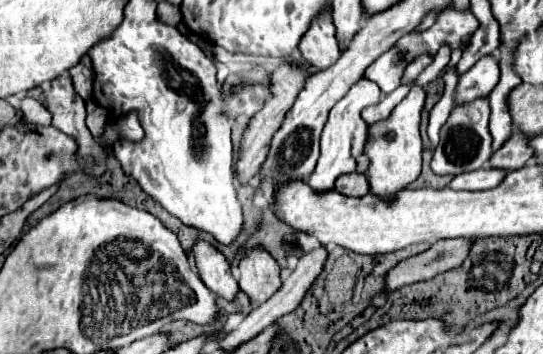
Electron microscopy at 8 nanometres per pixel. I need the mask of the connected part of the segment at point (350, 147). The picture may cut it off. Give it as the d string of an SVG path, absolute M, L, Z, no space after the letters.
M360 79L330 111L328 123L324 127L322 139L320 139L320 159L318 165L314 169L314 173L308 179L308 185L314 187L314 191L328 191L334 189L334 183L340 175L346 173L354 173L356 169L356 155L364 149L364 141L366 141L366 123L362 121L362 109L368 105L376 105L380 99L380 91L378 87L374 87L374 83L370 83L368 79Z

